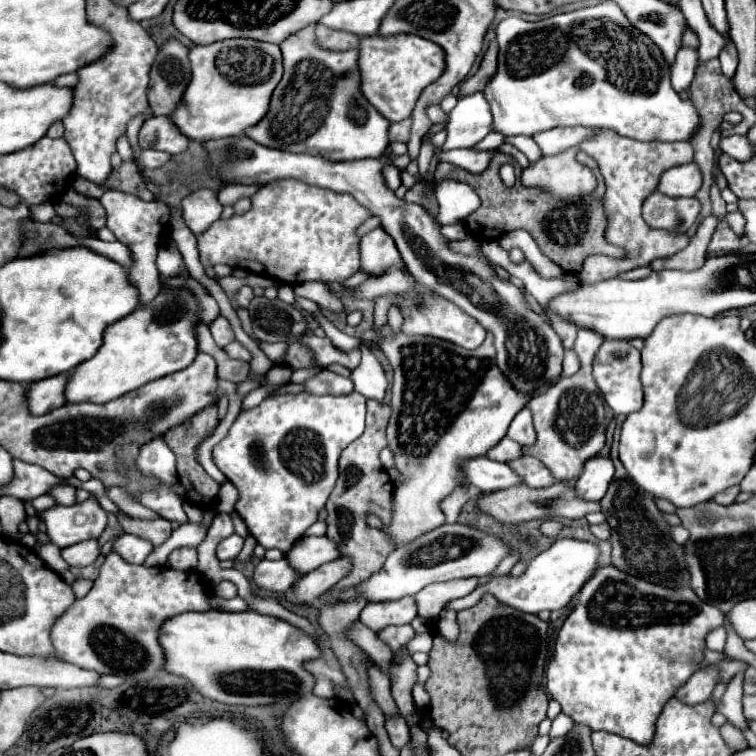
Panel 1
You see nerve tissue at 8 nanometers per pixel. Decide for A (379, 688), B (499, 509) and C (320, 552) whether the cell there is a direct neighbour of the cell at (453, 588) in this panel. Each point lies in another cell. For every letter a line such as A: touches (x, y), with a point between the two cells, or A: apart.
A: apart
B: apart
C: apart

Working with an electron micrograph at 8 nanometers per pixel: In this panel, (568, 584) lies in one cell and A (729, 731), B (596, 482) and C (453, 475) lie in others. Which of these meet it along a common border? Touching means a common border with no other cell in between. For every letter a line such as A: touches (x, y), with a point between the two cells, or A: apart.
A: apart
B: apart
C: apart

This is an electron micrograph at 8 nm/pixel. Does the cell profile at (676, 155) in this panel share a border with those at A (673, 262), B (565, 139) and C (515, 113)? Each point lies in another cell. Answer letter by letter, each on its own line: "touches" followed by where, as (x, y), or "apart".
A: touches (672, 253)
B: touches (587, 138)
C: touches (640, 140)

